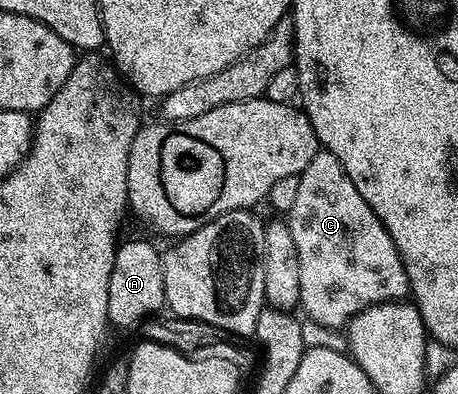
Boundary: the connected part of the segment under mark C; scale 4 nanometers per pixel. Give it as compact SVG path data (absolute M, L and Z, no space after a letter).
M321 151L310 159L310 163L306 163L298 177L298 195L294 207L290 207L286 220L290 235L294 235L294 244L298 246L299 308L308 312L307 320L339 330L363 309L409 296L406 267L398 255L398 247L394 247L394 239L390 239L384 224L378 215L374 215L366 199L358 195L358 187L350 183L350 175L346 175L342 163L338 163L334 154Z

